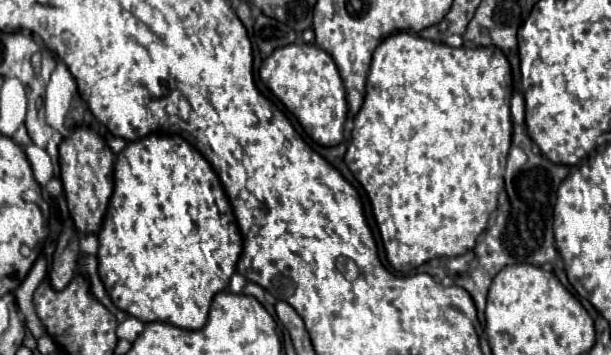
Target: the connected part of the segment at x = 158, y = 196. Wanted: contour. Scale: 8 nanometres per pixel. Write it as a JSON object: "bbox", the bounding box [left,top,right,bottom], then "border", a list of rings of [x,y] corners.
{"bbox":[98,134,242,330],"border":[[[148,134],[116,154],[114,194],[98,242],[98,272],[112,302],[142,322],[158,320],[186,330],[206,324],[212,298],[228,286],[242,254],[240,228],[216,172],[182,136],[168,134]]]}

